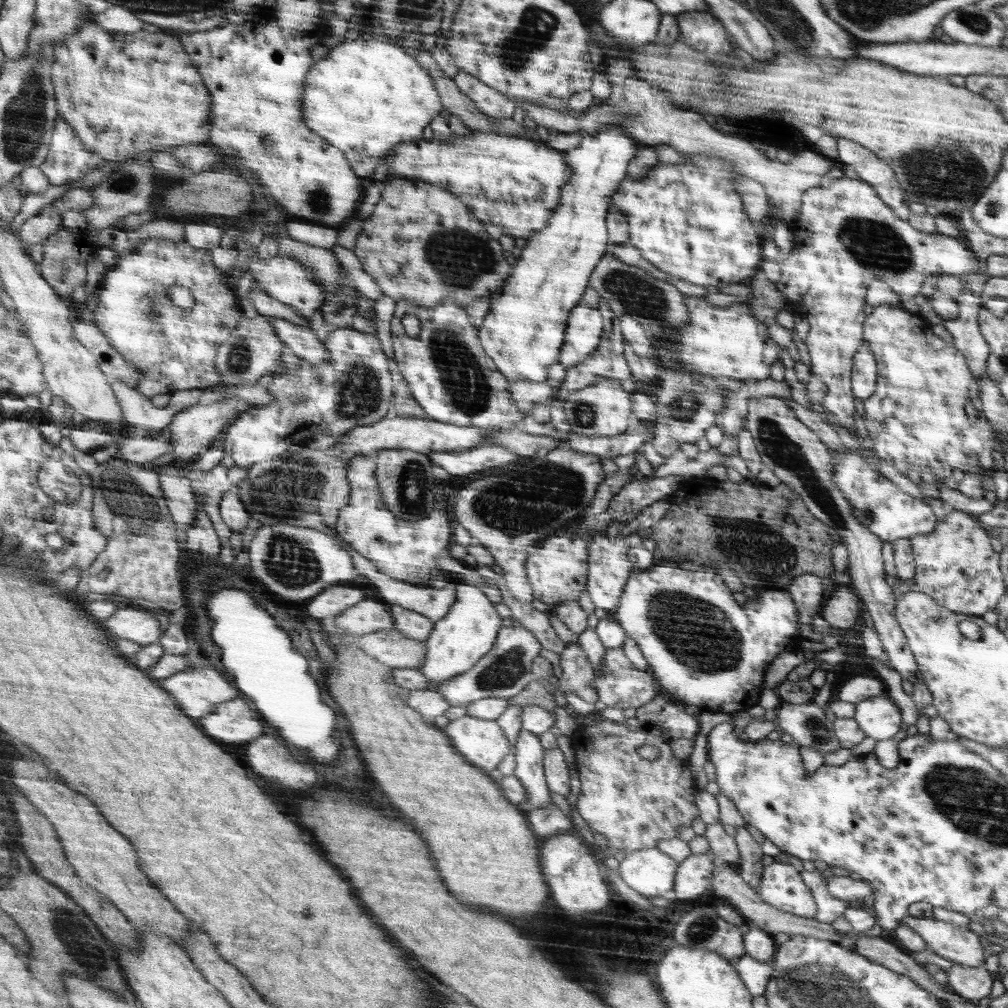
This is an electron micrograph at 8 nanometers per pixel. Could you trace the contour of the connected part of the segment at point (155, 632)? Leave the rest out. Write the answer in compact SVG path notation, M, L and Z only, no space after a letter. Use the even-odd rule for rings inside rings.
M122 606L114 616L102 623L112 635L141 645L158 643L164 634L160 620L144 606Z

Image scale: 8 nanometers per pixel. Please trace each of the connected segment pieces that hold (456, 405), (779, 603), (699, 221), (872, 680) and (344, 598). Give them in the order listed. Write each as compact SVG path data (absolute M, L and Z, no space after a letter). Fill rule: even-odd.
M446 299L433 307L418 306L410 301L396 301L391 320L393 358L407 380L416 402L424 409L428 419L453 424L459 427L478 427L479 429L516 428L524 418L517 410L510 393L510 380L497 369L490 355L485 353L478 338L480 332L473 325L469 314L454 299Z
M658 560L639 574L632 572L619 605L611 615L619 621L627 636L636 641L649 664L648 669L658 679L666 695L677 702L694 704L710 712L738 713L754 706L760 696L760 684L764 682L764 674L772 660L776 660L782 652L800 650L798 644L801 636L796 632L796 606L786 589L762 592L758 600L748 599L744 606L740 606L732 600L732 592L726 588L715 569L708 566L688 572L676 568L672 560L662 560L662 564ZM712 624L716 624L716 628L722 628L718 624L724 624L724 628L728 624L728 630L712 630Z
M683 153L681 156L686 158L682 165L665 165L659 161L645 178L626 176L612 195L610 209L617 206L628 219L628 241L662 272L698 286L719 287L750 278L762 260L760 242L754 226L746 218L740 194L734 192L734 172L726 166L728 162L717 156Z
M855 675L852 679L836 684L838 700L853 705L886 692L886 686L878 678L869 675Z
M330 588L314 597L306 606L306 614L317 620L332 618L364 599L364 592L358 588Z

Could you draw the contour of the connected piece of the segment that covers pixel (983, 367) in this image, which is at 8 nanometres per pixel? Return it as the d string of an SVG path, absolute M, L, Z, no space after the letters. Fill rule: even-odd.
M963 288L956 300L959 315L954 320L945 320L944 326L953 338L952 344L966 356L968 368L977 382L987 376L989 346L979 331L978 315L981 309L981 295Z

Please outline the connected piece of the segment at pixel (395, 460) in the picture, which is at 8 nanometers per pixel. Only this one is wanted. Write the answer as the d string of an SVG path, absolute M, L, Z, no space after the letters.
M388 448L378 450L374 457L377 462L377 483L386 507L393 512L396 518L402 520L422 520L434 510L434 487L437 486L433 475L433 464L424 454L414 450L400 450L399 448Z

